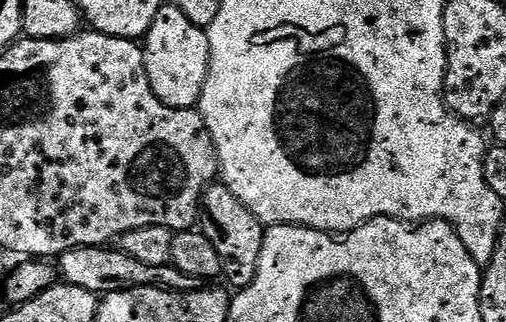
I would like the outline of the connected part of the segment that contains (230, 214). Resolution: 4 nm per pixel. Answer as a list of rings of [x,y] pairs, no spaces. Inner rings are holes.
[[[220,181],[214,182],[201,195],[199,230],[207,237],[207,241],[211,241],[211,245],[215,245],[215,253],[221,262],[221,274],[224,282],[230,283],[230,288],[240,289],[255,281],[255,273],[259,269],[259,253],[263,253],[266,224],[257,219],[255,213],[251,213],[251,209],[247,209],[247,205],[243,205],[243,201],[239,201],[239,197],[235,197],[235,193],[228,191],[225,184]]]

